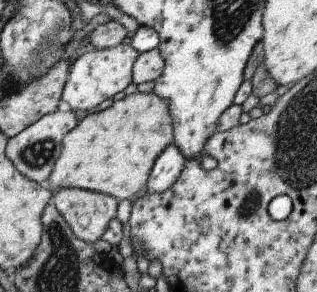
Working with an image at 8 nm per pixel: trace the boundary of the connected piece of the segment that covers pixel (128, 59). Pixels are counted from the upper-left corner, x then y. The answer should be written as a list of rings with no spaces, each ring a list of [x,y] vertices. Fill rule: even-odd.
[[[119,44],[105,49],[93,49],[79,56],[69,69],[68,80],[60,95],[61,107],[71,111],[94,111],[95,106],[132,83],[132,65],[139,53],[131,44]]]

